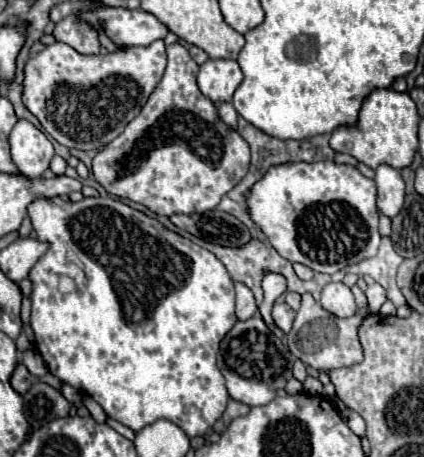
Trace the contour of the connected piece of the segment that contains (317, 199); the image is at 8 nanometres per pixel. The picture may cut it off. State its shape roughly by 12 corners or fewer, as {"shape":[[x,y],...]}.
{"shape":[[269,168],[247,208],[283,258],[333,274],[379,250],[375,182]]}

